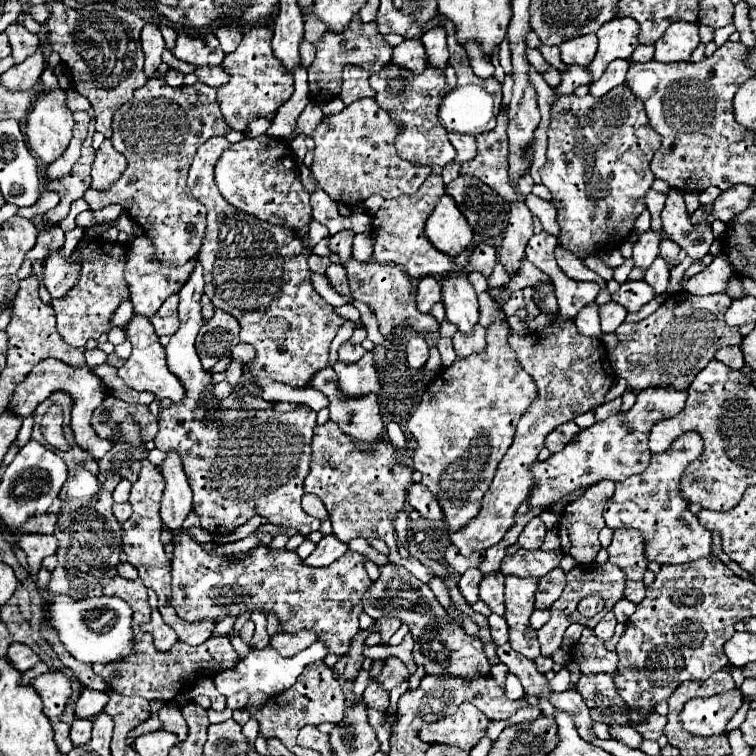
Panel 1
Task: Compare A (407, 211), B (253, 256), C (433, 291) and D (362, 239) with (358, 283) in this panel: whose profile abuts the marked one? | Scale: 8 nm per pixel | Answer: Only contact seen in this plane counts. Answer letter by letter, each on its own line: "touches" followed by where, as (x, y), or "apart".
A: touches (392, 263)
B: apart
C: touches (415, 301)
D: touches (360, 261)

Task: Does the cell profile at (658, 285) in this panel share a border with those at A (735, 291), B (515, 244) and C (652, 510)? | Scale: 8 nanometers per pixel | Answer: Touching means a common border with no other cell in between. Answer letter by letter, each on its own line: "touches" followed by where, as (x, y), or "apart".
A: apart
B: apart
C: apart

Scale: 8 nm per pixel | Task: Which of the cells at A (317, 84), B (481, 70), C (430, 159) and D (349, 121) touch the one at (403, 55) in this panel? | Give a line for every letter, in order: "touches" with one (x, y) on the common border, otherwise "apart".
A: touches (391, 54)
B: apart
C: touches (407, 69)
D: apart

